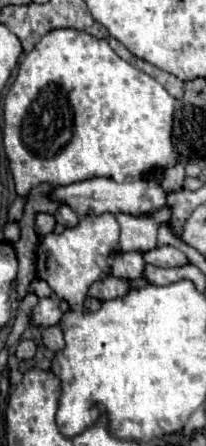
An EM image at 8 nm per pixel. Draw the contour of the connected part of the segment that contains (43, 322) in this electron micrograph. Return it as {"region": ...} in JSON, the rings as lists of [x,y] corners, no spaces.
{"region":[[[55,295],[51,297],[43,297],[37,307],[33,309],[31,315],[31,323],[33,325],[41,325],[41,327],[49,327],[49,325],[57,325],[61,321],[61,307],[59,307],[59,299]]]}

